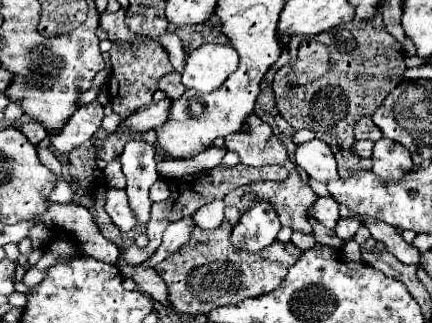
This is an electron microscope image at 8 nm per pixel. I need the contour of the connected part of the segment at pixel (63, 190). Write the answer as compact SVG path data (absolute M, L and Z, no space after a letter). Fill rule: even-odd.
M58 176L54 194L50 194L50 202L70 202L72 198L74 198L74 192L72 192L72 188L68 184L68 178L66 176Z

